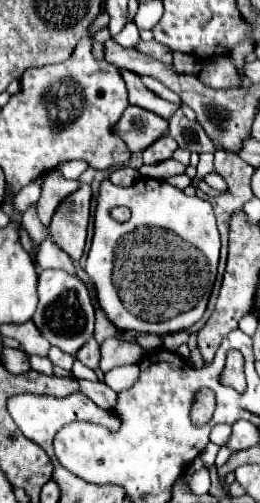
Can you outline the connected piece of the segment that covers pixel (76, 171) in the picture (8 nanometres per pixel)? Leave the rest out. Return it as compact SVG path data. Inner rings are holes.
M70 160L66 164L62 164L62 176L70 178L70 180L78 180L86 170L88 170L88 162L82 162L82 160Z

